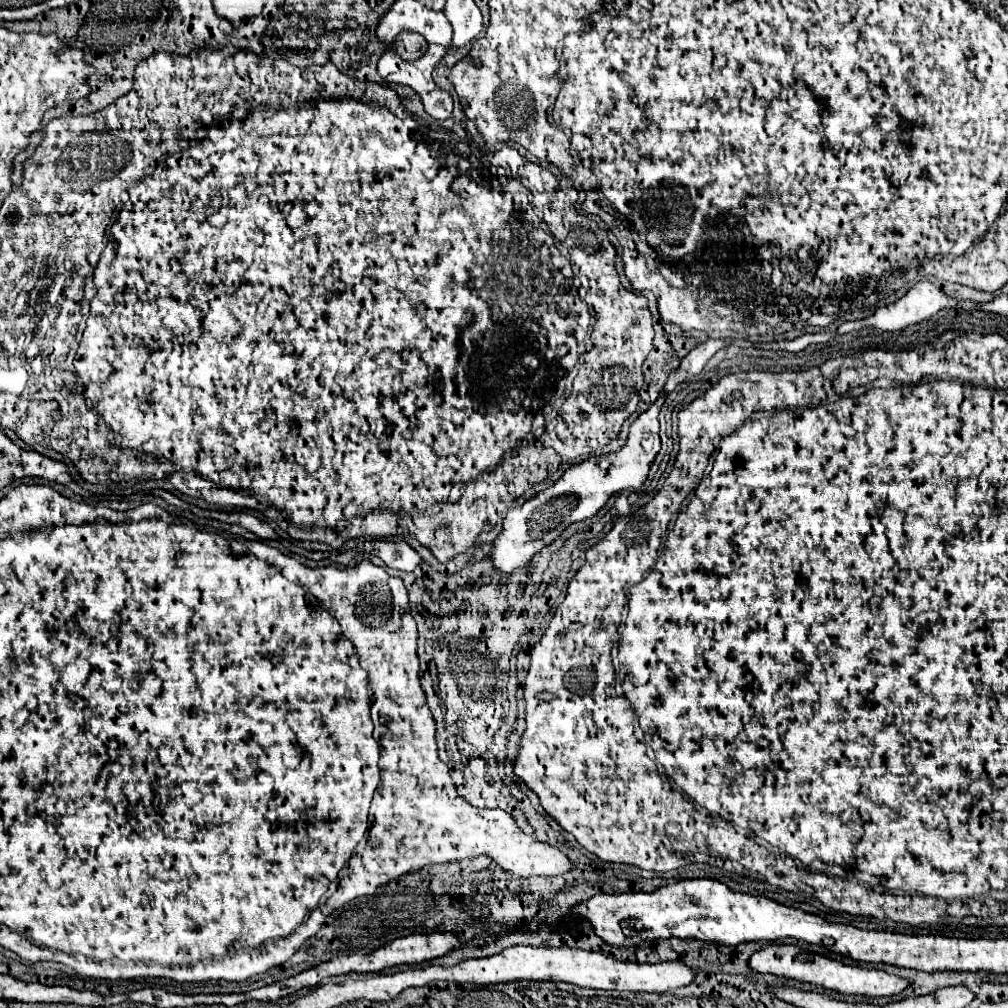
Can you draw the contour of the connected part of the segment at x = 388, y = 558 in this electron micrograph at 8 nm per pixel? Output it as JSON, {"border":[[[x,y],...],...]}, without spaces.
{"border":[[[375,541],[374,549],[379,559],[383,559],[383,563],[391,569],[399,569],[399,571],[413,571],[421,557],[417,555],[417,551],[405,543],[405,541],[399,541],[399,543],[391,543],[391,541]]]}

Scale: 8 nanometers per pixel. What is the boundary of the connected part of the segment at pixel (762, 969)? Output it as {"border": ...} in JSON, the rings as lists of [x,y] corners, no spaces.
{"border":[[[765,945],[765,949],[759,949],[757,953],[751,955],[751,969],[757,973],[773,973],[777,977],[787,977],[787,979],[797,979],[803,983],[813,983],[821,985],[825,989],[835,989],[843,995],[871,995],[871,997],[881,997],[881,995],[897,995],[899,991],[907,989],[911,983],[907,979],[901,979],[897,975],[879,971],[879,969],[867,969],[867,967],[857,967],[857,965],[845,965],[837,959],[825,957],[825,955],[813,955],[811,961],[805,961],[805,951],[795,945]]]}

